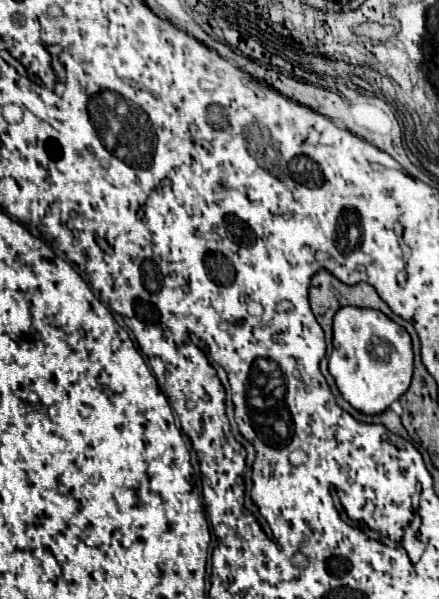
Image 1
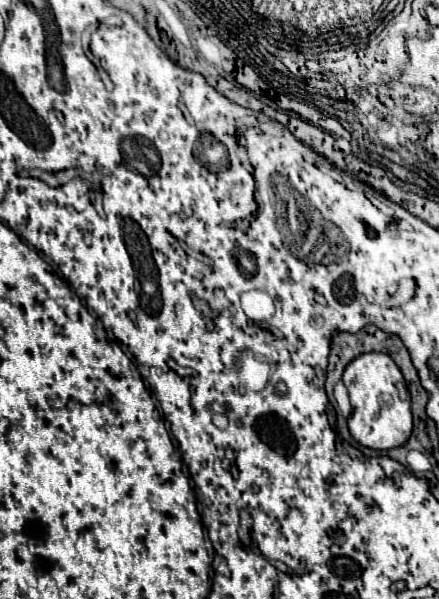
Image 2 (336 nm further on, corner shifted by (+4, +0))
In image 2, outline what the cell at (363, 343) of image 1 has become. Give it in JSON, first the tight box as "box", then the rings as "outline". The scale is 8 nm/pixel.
{"box":[342,352,412,450],"outline":[[[382,352],[362,354],[346,366],[342,380],[348,388],[352,404],[348,428],[354,440],[372,450],[390,450],[404,446],[412,434],[412,412],[410,402],[404,402],[398,394],[398,384],[404,382],[404,378],[394,360]]]}

